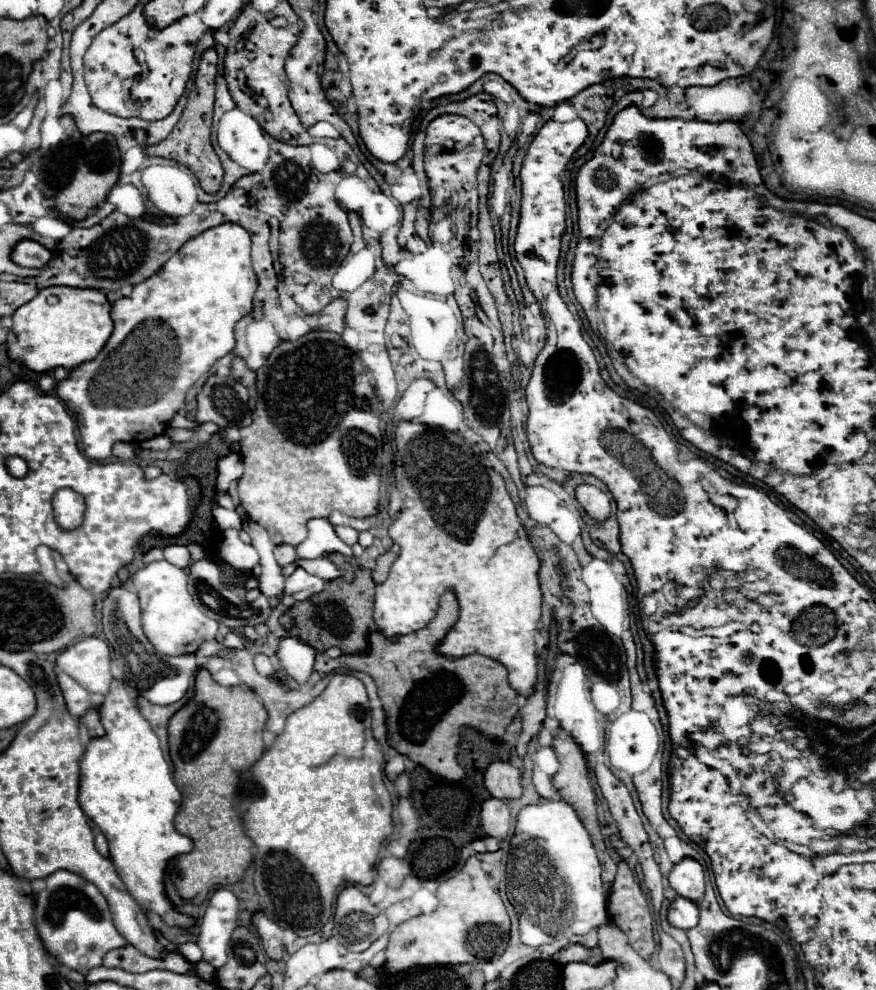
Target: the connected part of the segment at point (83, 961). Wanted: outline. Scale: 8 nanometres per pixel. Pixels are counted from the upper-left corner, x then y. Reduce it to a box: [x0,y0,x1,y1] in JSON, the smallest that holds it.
[35,870,127,974]

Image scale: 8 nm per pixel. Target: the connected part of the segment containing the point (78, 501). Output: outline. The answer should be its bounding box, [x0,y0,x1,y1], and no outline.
[53,488,85,528]

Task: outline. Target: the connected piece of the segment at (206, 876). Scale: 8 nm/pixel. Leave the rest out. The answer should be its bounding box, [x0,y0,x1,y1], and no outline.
[169,668,267,900]

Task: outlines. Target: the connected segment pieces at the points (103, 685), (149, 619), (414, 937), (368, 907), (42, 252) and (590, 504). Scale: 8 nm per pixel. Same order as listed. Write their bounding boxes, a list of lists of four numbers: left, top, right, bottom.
[[57,638,113,694],[133,560,219,656],[385,856,511,972],[335,886,379,920],[11,240,61,268],[575,484,611,520]]

